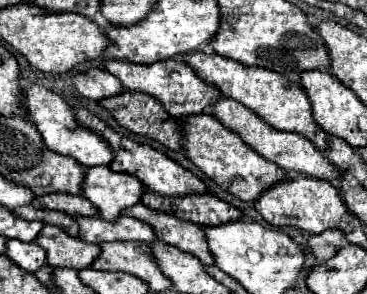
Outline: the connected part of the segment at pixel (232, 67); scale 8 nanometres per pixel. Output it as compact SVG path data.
M194 51L190 55L184 55L184 59L194 71L200 73L200 77L204 81L218 87L224 97L232 97L232 99L240 101L242 105L246 105L248 109L258 113L258 117L262 117L274 129L300 133L306 139L310 139L318 149L322 149L322 151L328 149L330 135L314 121L312 103L310 103L310 99L308 99L308 95L306 95L306 91L300 83L290 81L290 79L282 77L280 73L274 73L274 71L268 71L268 69L262 69L262 67L240 65L238 61L222 57L218 53L208 55L204 51Z

